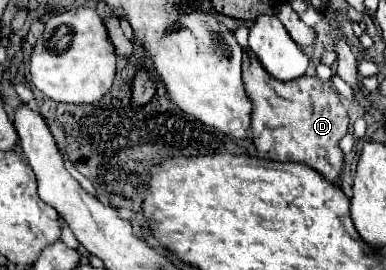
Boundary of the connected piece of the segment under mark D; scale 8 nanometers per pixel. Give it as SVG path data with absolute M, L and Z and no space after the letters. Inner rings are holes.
M250 49L244 51L244 87L254 103L252 113L252 141L256 145L258 157L268 161L294 161L304 163L318 171L326 181L340 185L340 173L344 165L344 153L338 141L348 131L348 113L340 101L340 95L318 77L298 77L292 81L276 81L270 77L256 55Z

